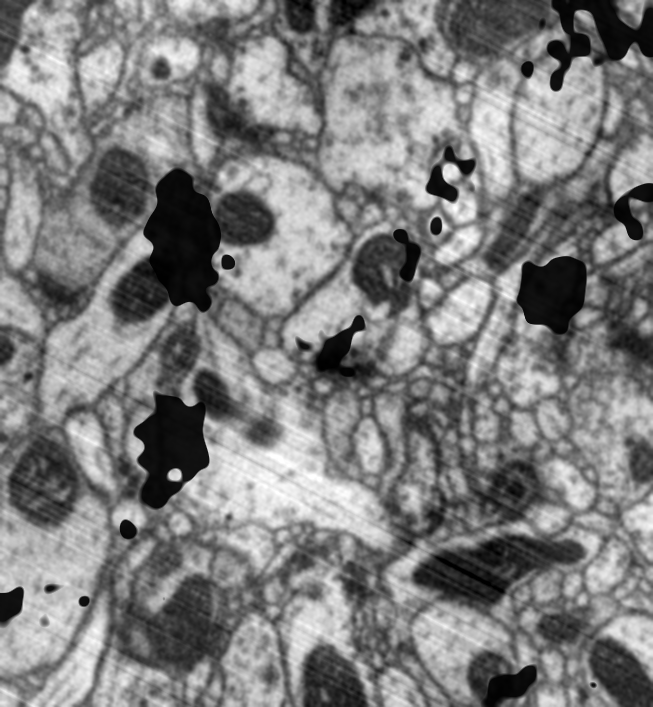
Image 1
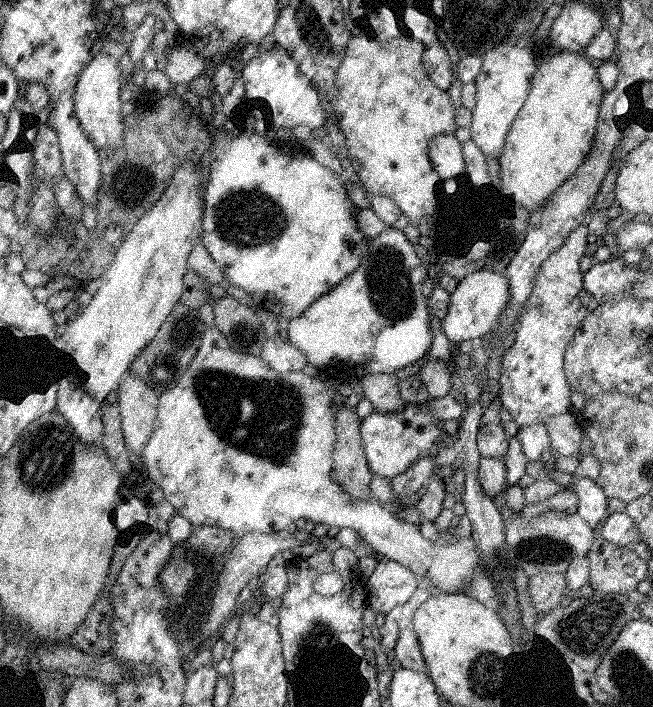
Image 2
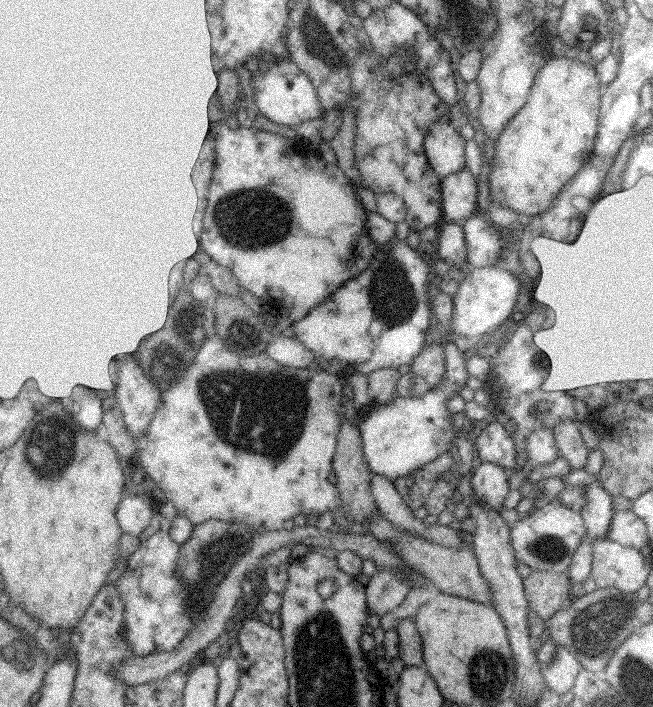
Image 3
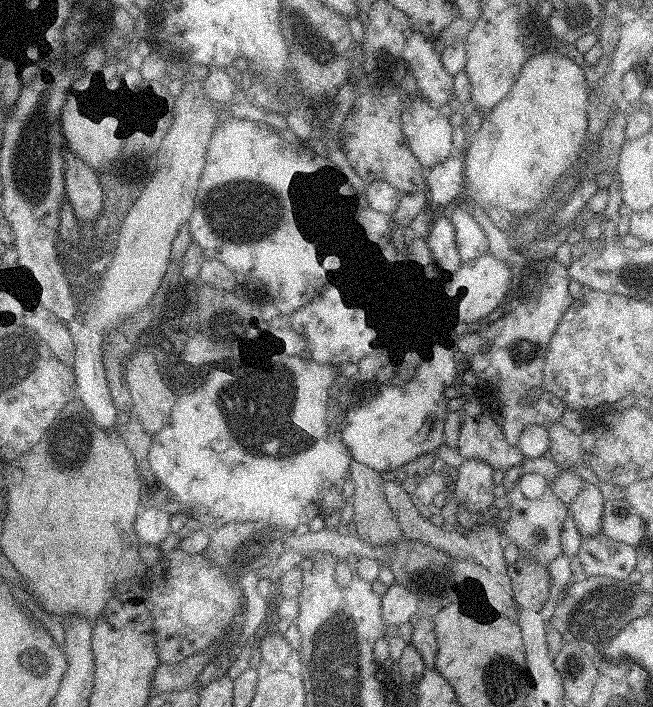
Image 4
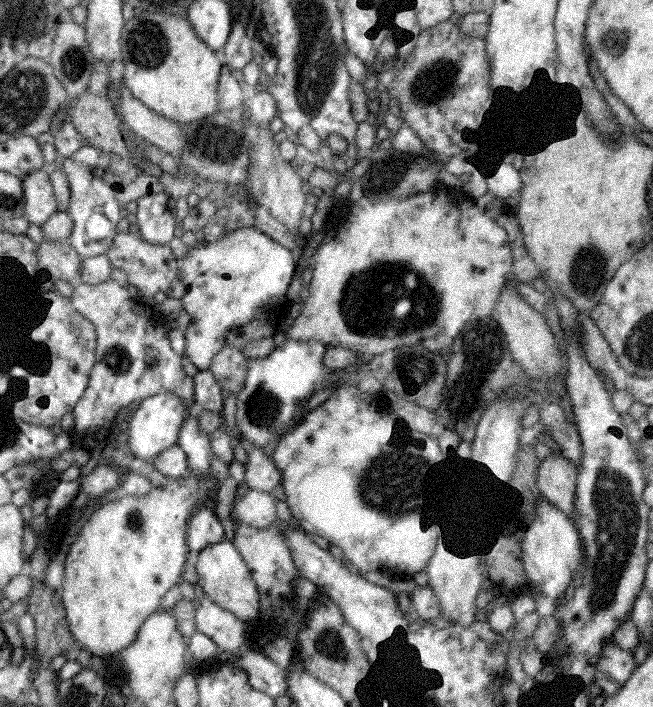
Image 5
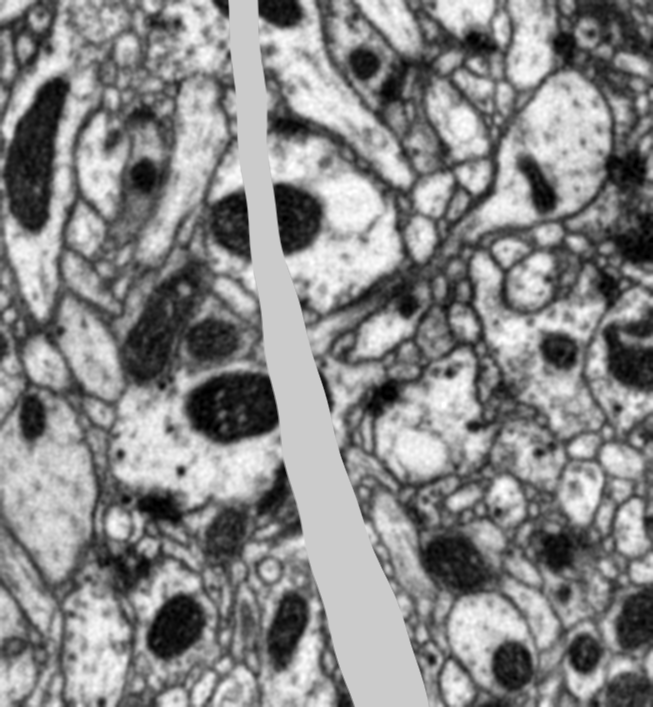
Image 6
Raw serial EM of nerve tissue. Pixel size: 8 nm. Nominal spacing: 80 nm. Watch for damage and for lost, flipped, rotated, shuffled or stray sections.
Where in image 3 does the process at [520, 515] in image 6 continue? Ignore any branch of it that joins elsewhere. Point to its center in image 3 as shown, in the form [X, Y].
[490, 483]

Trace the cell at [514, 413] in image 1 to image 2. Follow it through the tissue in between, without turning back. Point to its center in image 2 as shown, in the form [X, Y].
[533, 441]

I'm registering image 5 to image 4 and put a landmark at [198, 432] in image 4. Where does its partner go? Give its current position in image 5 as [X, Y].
[465, 277]

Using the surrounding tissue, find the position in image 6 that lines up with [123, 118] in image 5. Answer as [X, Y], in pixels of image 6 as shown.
[536, 596]

